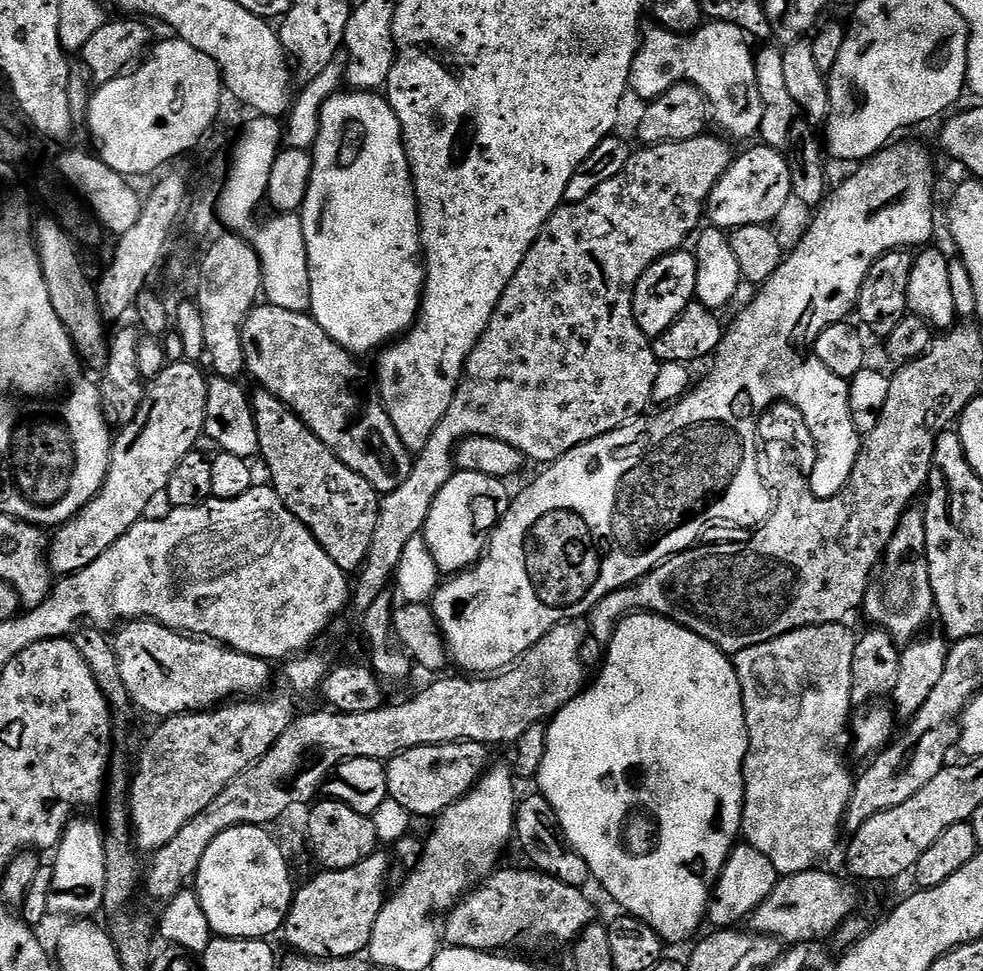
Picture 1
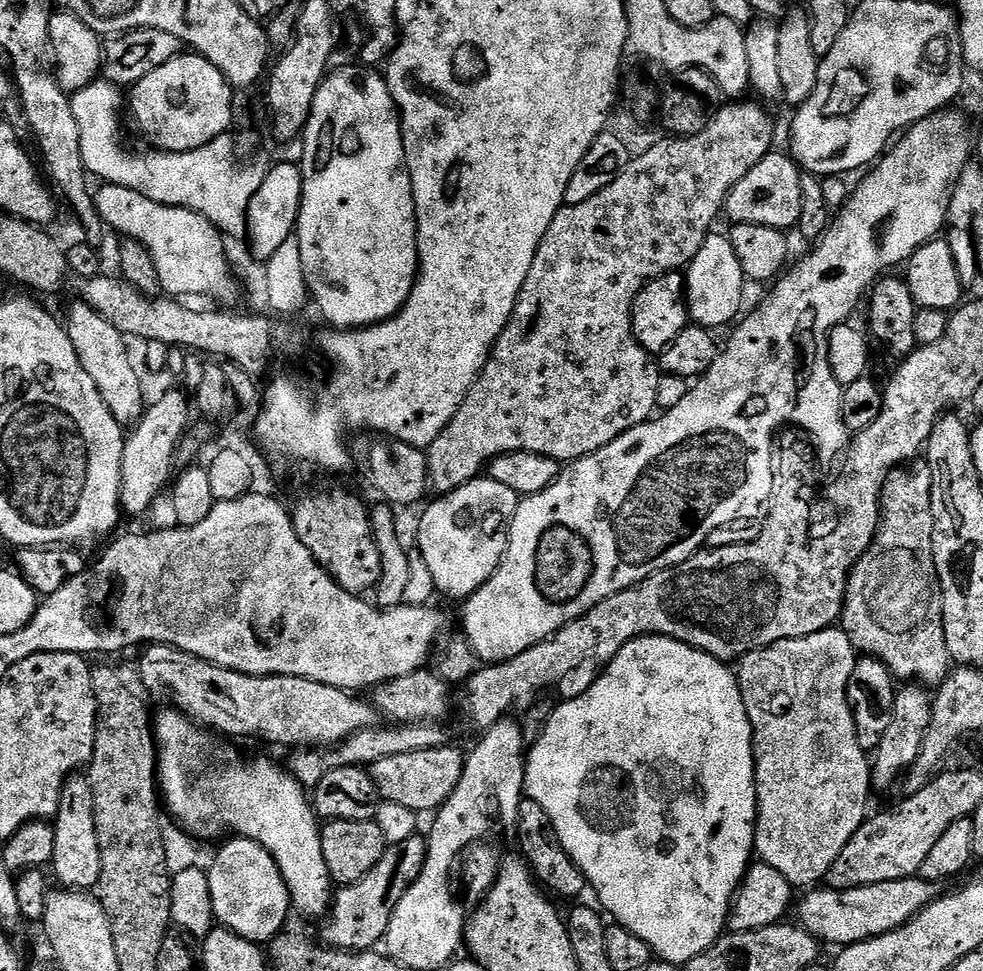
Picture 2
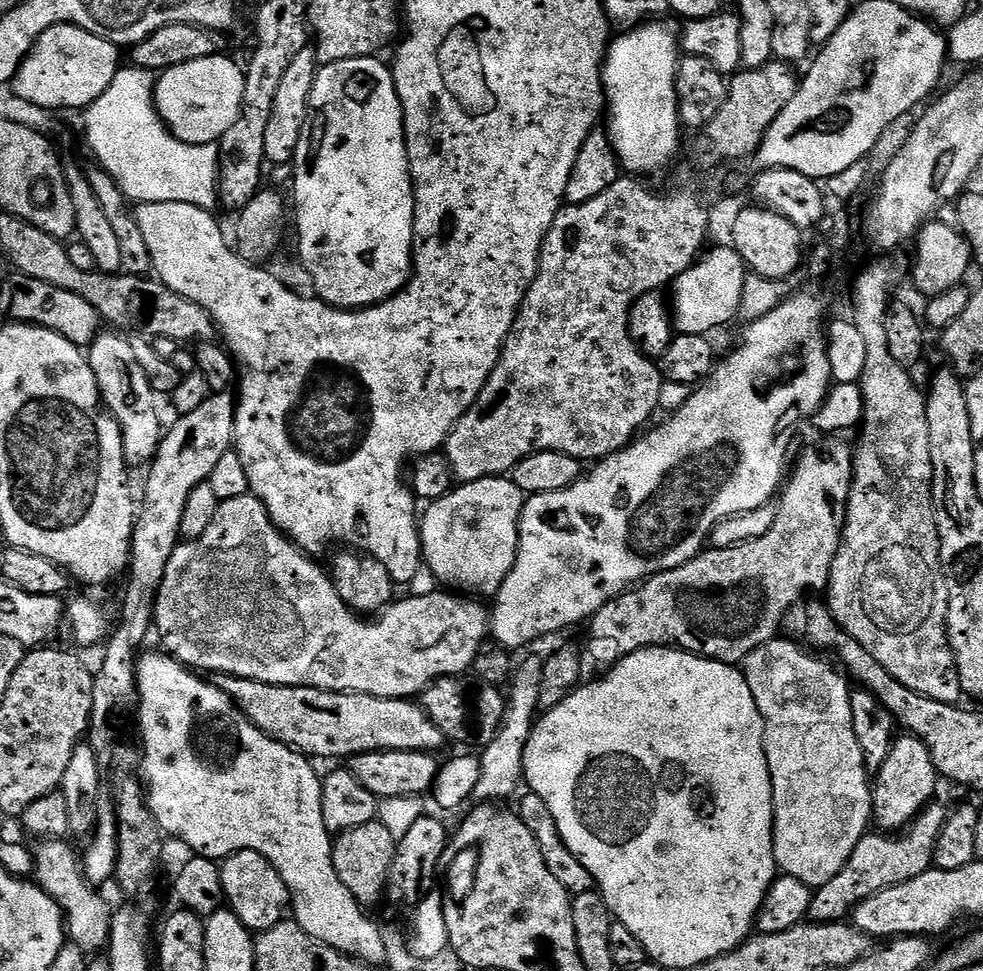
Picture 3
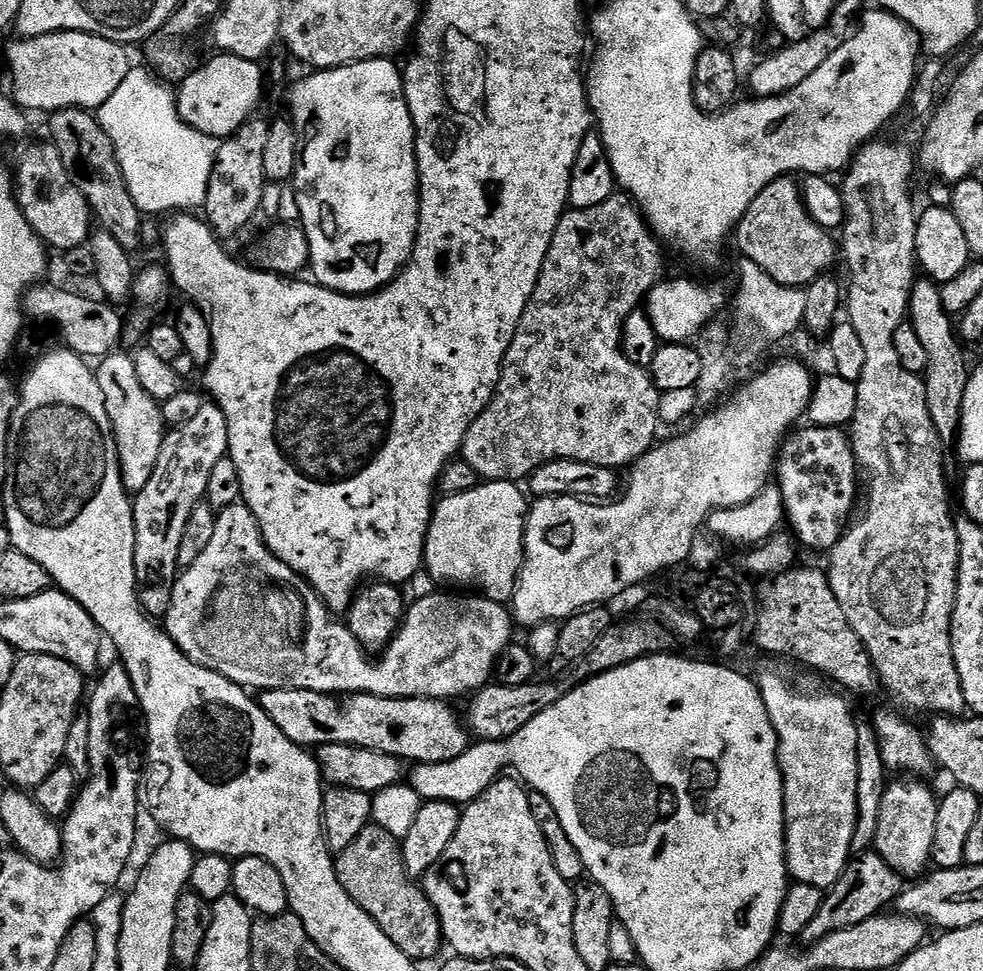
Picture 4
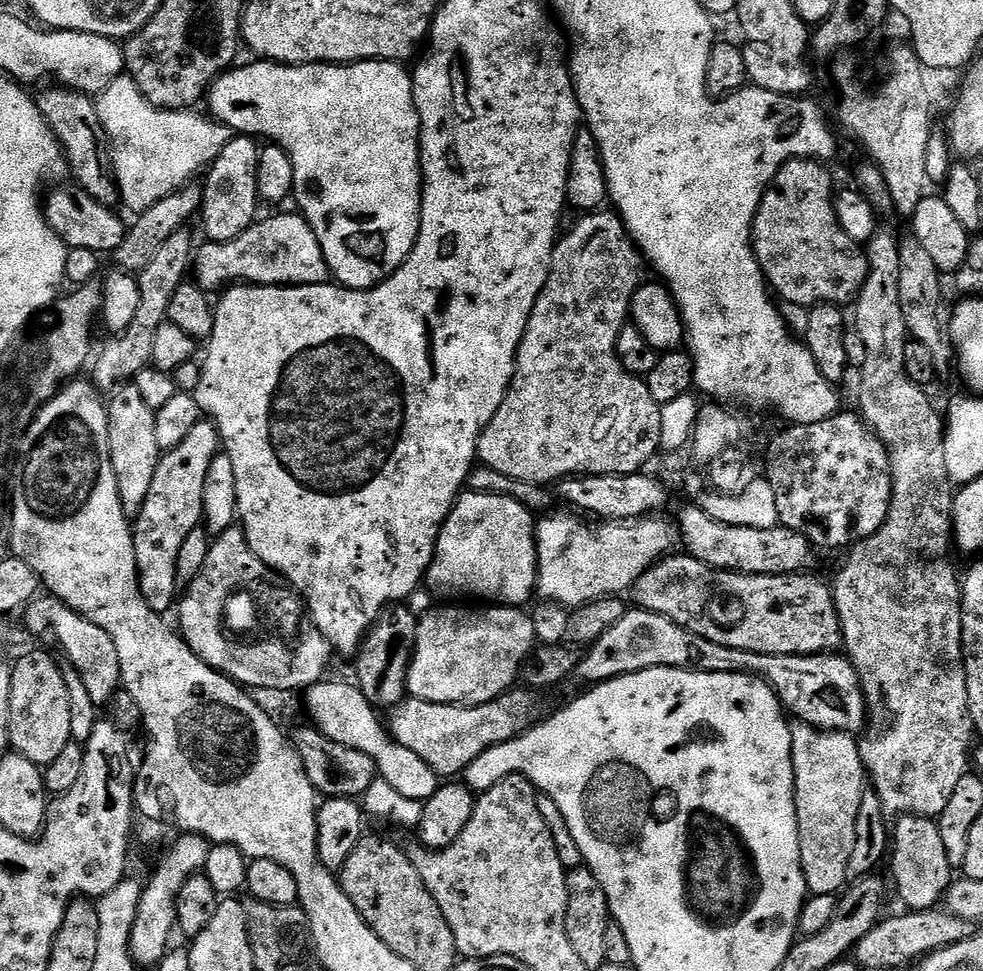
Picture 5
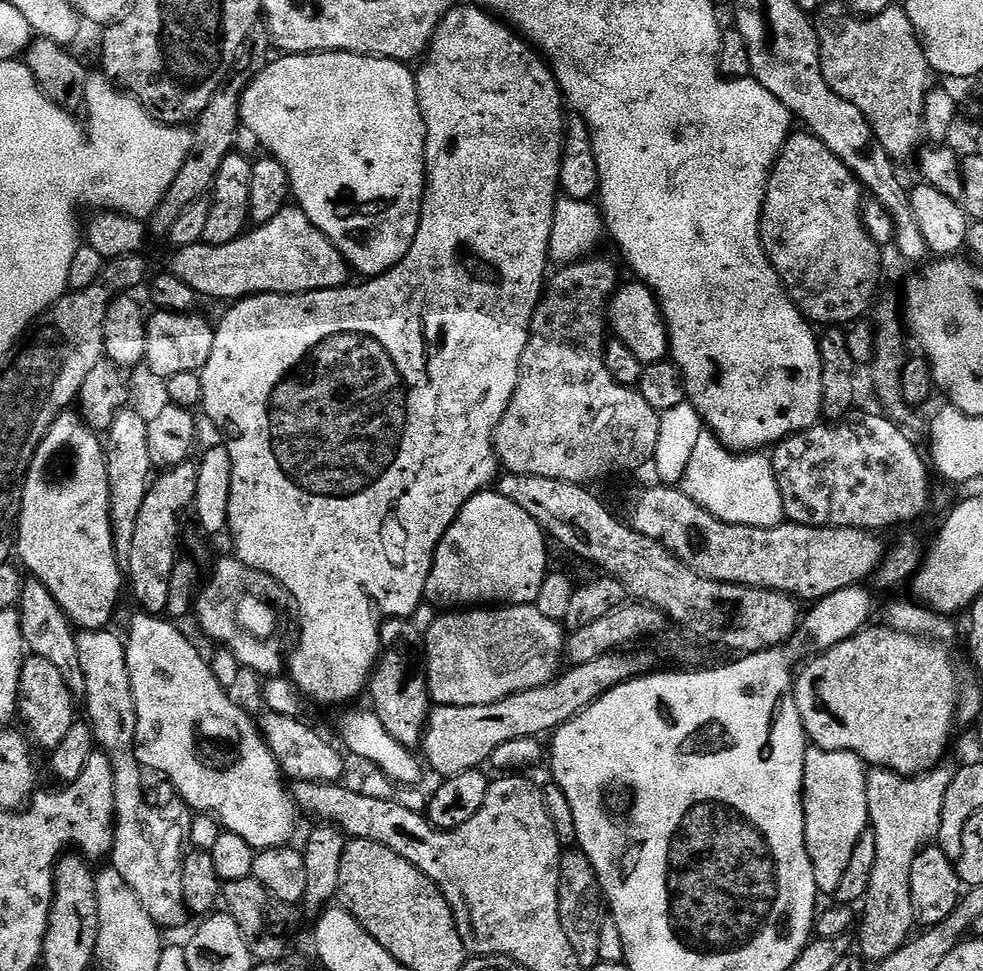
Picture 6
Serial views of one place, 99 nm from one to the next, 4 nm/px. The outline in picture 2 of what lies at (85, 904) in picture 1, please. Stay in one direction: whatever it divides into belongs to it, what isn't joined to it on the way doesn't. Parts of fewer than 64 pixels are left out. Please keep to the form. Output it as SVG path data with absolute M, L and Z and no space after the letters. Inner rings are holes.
M73 774L64 783L60 795L60 805L54 817L56 830L54 832L54 858L51 871L56 871L56 876L61 880L63 887L68 890L92 890L100 883L102 874L102 854L98 850L98 830L94 824L94 790L88 781L87 775Z

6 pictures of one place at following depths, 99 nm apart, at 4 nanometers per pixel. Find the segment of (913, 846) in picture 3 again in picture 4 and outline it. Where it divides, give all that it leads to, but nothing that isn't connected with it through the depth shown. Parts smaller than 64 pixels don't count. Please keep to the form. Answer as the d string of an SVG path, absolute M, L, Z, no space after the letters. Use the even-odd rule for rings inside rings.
M875 850L857 855L844 869L838 882L827 889L822 906L818 908L818 914L814 914L810 926L806 926L806 930L802 930L798 937L799 943L804 946L816 944L838 930L846 930L846 926L858 926L858 922L866 922L866 918L881 915L887 909L884 907L887 904L889 907L896 901L901 891L901 876Z

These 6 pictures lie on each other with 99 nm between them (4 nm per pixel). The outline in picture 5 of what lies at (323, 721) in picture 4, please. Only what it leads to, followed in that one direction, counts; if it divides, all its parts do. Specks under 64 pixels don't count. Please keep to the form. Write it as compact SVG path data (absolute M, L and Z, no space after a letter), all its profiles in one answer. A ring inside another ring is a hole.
M509 690L497 700L473 708L406 698L391 709L389 716L392 717L387 717L386 727L391 739L406 746L406 750L414 750L414 754L432 767L437 776L456 778L467 770L478 754L482 754L482 750L490 750L490 746L508 742L537 723L536 700L532 697L535 695L528 690L516 691Z

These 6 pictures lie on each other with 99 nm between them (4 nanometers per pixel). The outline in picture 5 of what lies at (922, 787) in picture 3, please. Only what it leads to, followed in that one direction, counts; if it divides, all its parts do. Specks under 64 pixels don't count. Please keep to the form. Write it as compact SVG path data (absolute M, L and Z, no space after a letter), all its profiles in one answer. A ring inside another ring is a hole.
M910 815L899 817L890 832L890 864L891 860L896 892L905 909L921 912L937 907L947 897L954 869L946 858L946 846L935 819Z

